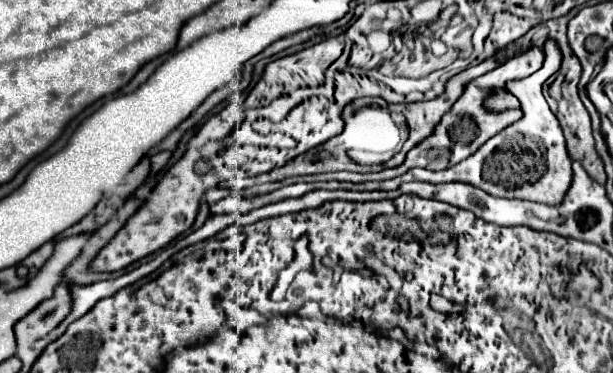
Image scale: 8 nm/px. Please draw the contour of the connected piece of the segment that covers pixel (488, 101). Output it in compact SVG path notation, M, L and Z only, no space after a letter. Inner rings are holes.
M493 89L489 97L485 97L483 101L483 107L491 113L501 113L501 111L507 111L507 109L519 109L519 101L509 93L509 91L499 91L499 89Z

